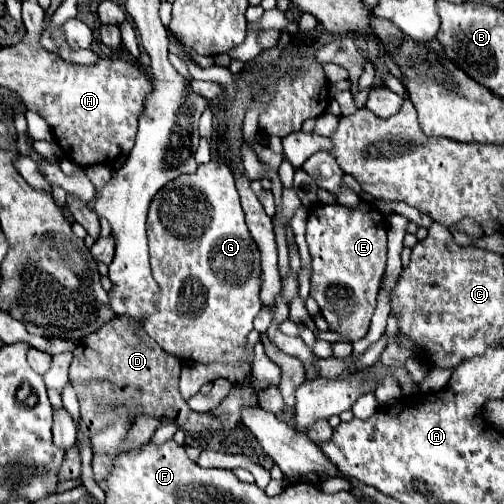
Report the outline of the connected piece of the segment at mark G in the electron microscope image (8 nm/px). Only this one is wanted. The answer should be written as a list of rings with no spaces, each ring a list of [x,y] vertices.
[[[210,161],[200,165],[196,173],[176,177],[156,193],[148,213],[150,265],[160,285],[158,313],[144,321],[144,331],[168,353],[182,355],[186,361],[200,363],[238,363],[246,357],[246,335],[260,311],[260,253],[252,241],[234,175],[226,163]]]

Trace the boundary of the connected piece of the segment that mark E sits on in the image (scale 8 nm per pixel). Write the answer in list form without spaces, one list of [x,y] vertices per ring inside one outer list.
[[[364,201],[356,209],[348,209],[338,203],[332,203],[332,205],[316,205],[308,213],[306,243],[310,247],[310,257],[312,257],[310,297],[314,297],[316,303],[320,305],[320,311],[328,321],[330,329],[350,337],[350,341],[362,339],[370,327],[382,275],[386,269],[386,225],[388,225],[386,215],[378,211],[372,203],[364,203]]]

